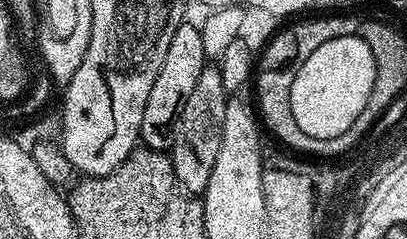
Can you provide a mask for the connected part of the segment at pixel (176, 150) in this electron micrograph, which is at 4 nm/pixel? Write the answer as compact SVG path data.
M205 65L186 105L182 105L170 158L181 188L193 197L203 196L206 185L210 185L210 173L214 173L214 161L218 161L218 149L222 149L222 125L226 121L229 98L230 93L222 85L219 66Z

